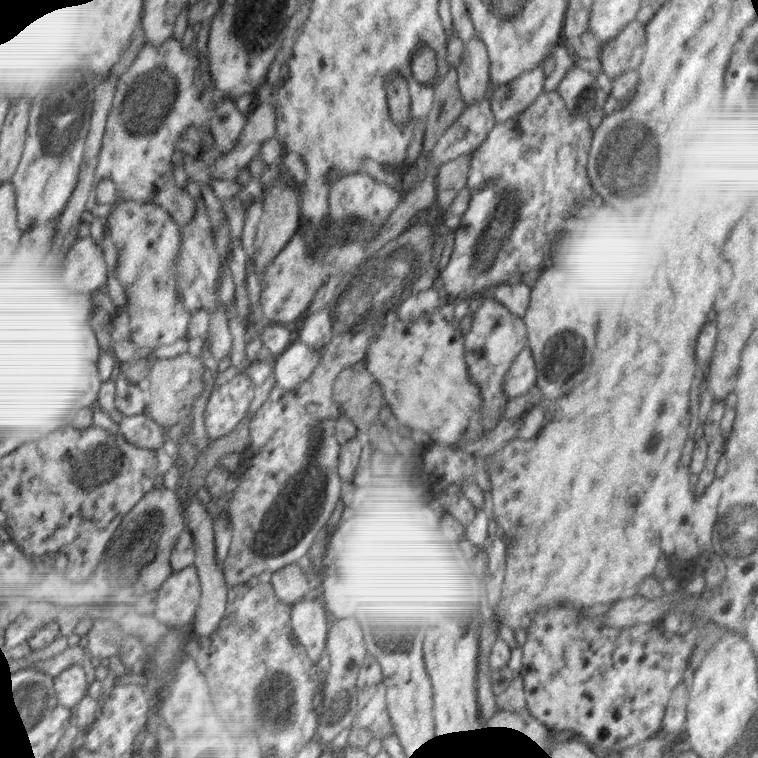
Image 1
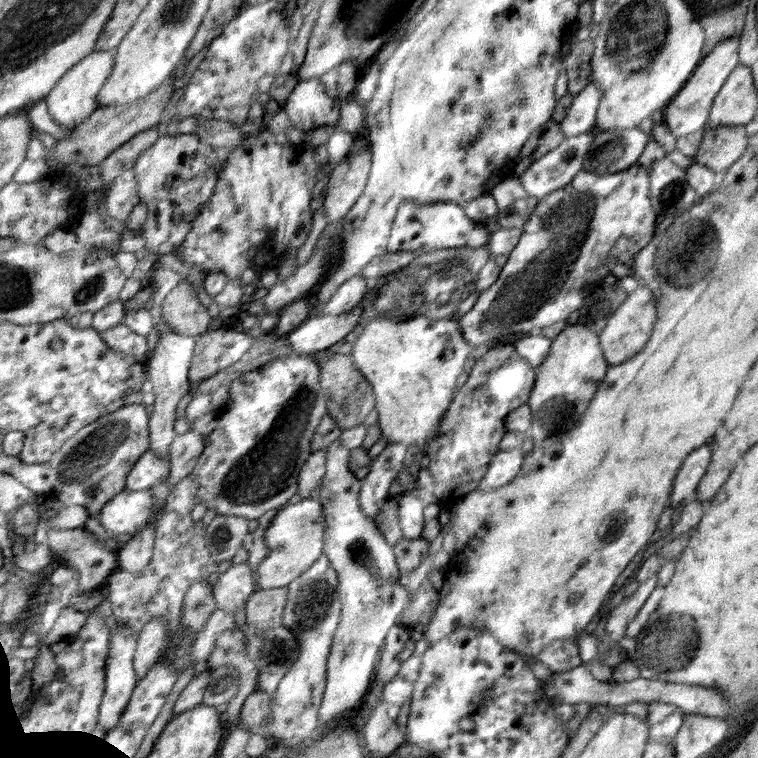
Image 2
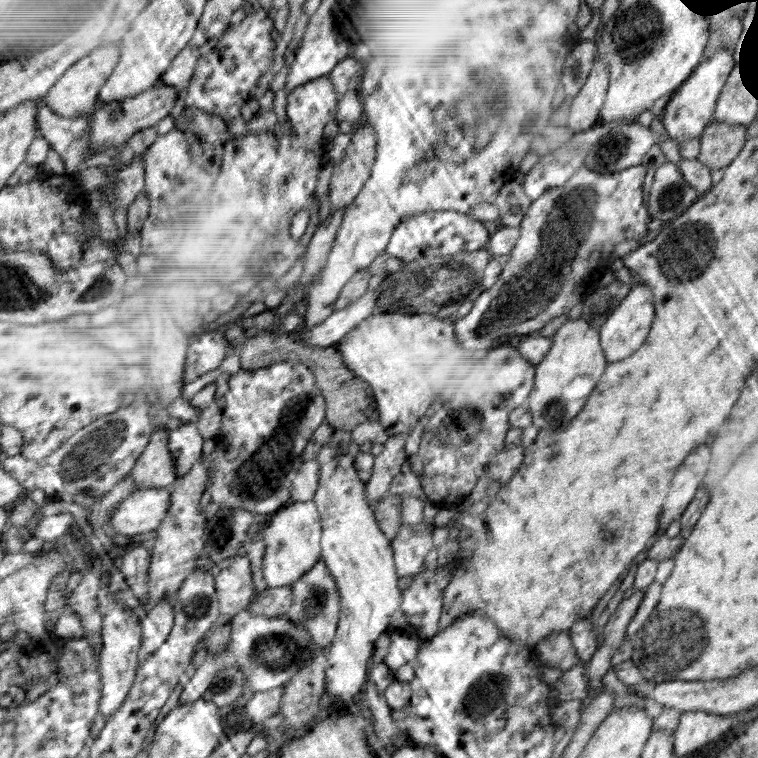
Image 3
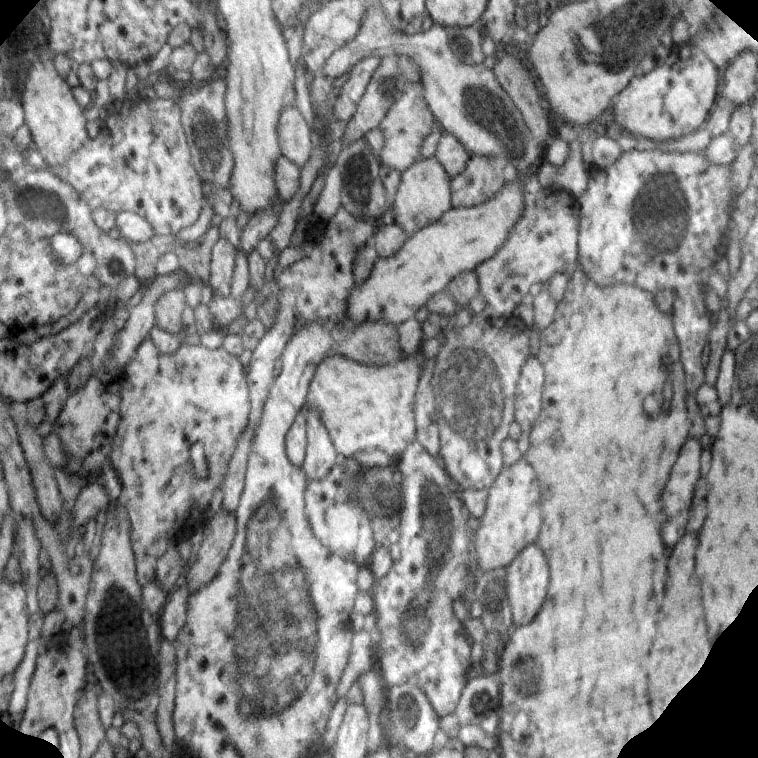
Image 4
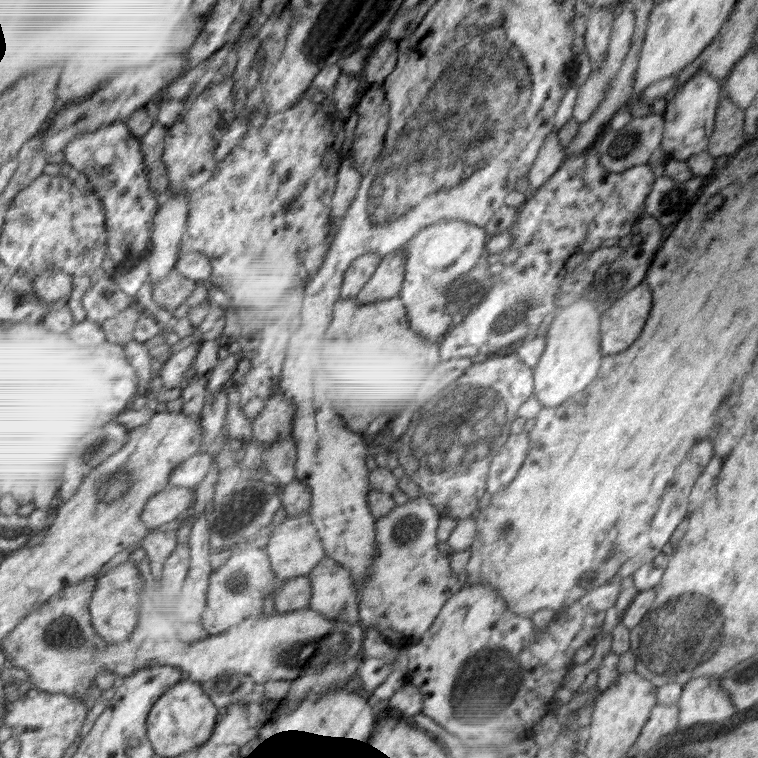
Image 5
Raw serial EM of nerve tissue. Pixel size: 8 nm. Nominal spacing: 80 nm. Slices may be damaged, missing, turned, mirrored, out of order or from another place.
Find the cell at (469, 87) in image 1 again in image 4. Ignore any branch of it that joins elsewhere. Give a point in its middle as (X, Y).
(350, 750)

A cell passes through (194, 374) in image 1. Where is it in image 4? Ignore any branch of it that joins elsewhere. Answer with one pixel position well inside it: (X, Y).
(170, 306)

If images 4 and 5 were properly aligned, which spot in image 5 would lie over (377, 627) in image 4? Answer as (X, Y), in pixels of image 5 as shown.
(540, 191)

